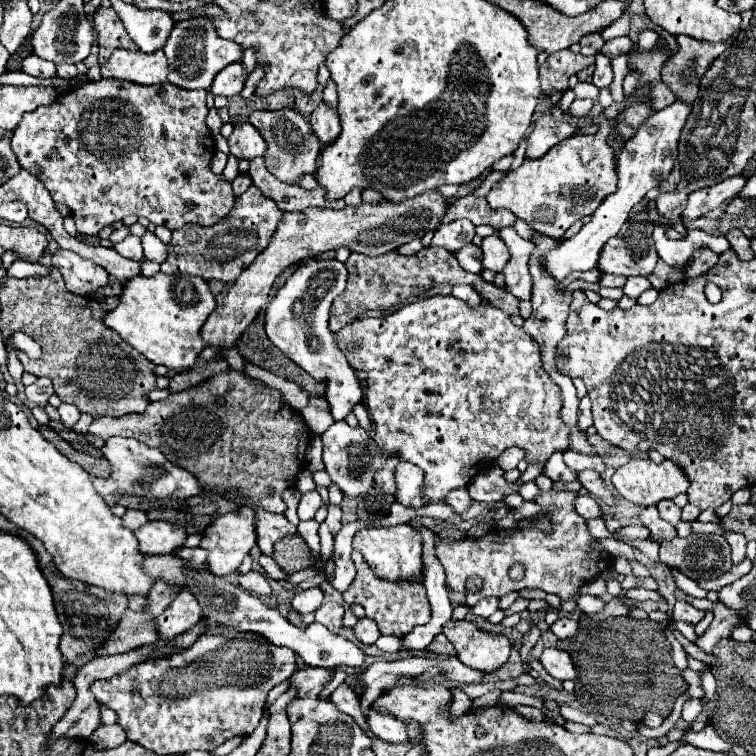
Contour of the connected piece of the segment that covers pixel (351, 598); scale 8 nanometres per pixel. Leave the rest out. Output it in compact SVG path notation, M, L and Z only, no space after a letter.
M359 550L351 552L351 558L355 562L357 568L357 576L353 580L353 584L343 592L343 600L347 604L361 604L367 612L369 618L373 618L379 626L381 634L391 634L391 636L405 636L409 634L415 626L427 624L429 616L431 616L431 606L425 594L425 586L423 580L383 580L379 576L375 576L375 572L369 568L369 564L363 560Z

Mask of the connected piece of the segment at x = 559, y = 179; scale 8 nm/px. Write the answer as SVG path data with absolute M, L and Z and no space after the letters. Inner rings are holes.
M578 82L585 96L594 101L594 106L586 118L591 119L601 130L595 136L573 136L563 140L559 146L551 148L541 158L525 158L517 170L511 170L505 178L493 184L487 194L487 202L493 210L507 208L517 218L525 220L533 230L547 234L551 238L563 238L565 230L579 218L591 216L597 206L615 192L617 172L613 148L607 144L609 124L603 116L604 107L599 102L599 89L593 83Z

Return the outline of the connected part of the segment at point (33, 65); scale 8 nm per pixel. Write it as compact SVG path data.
M31 54L23 62L23 72L31 74L31 76L41 76L41 78L55 78L57 76L57 66L49 60L43 60L43 58Z

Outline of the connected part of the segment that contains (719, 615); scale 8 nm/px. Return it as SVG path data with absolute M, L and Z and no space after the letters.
M717 602L717 610L715 610L715 604L711 604L709 610L715 612L713 626L705 632L703 638L697 638L697 646L699 646L701 650L705 650L705 652L711 652L721 638L731 636L733 628L743 626L743 618L741 618L735 610L727 608L723 602Z

